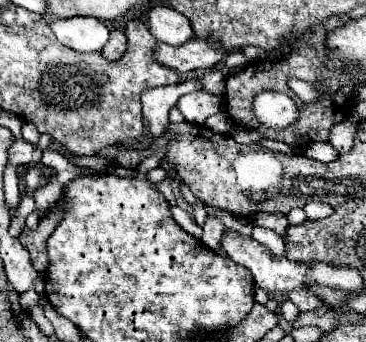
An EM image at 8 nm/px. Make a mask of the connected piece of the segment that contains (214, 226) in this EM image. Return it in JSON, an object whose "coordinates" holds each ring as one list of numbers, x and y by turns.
{"coordinates":[[208,217,204,223,204,235,202,235,202,243,206,247,210,247,212,251,220,251,220,239,224,233,224,223,218,217]]}

